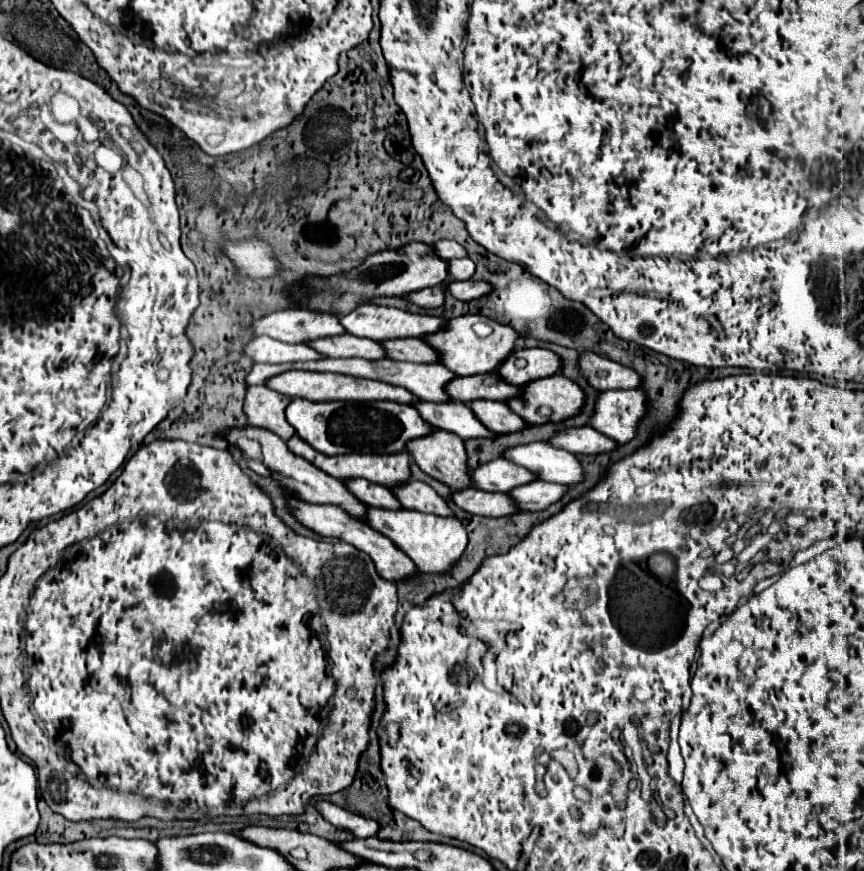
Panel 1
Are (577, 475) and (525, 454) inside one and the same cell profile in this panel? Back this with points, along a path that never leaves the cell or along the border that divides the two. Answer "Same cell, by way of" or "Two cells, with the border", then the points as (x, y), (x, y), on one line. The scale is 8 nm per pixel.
Same cell, by way of (551, 463)

